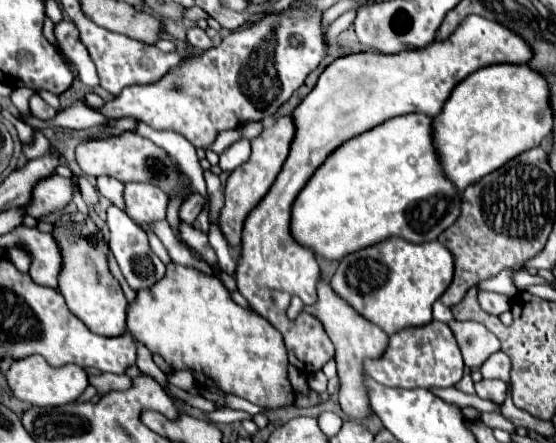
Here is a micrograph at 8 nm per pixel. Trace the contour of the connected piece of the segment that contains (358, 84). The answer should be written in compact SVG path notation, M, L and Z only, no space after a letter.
M467 16L445 42L433 42L421 50L403 50L395 56L379 52L355 52L339 56L321 72L315 88L293 112L295 136L285 166L281 168L267 196L245 220L241 252L235 270L239 292L255 312L279 328L287 344L289 362L299 372L313 376L333 358L335 352L323 324L317 322L313 314L301 312L295 320L289 320L285 314L291 296L299 296L307 306L315 304L317 300L319 266L315 254L299 246L289 234L291 204L299 190L305 186L317 166L323 164L323 160L333 152L333 148L351 136L357 136L401 114L421 112L425 116L435 116L443 108L457 82L467 78L471 72L503 62L525 64L531 56L531 48L505 26L489 22L481 16Z

